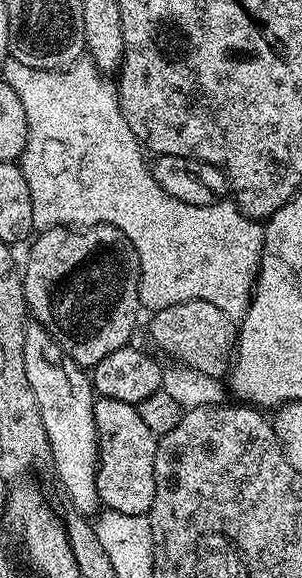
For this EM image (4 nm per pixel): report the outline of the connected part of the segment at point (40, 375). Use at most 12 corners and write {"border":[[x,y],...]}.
{"border":[[25,326],[52,472],[72,512],[96,514],[90,374],[43,326]]}

